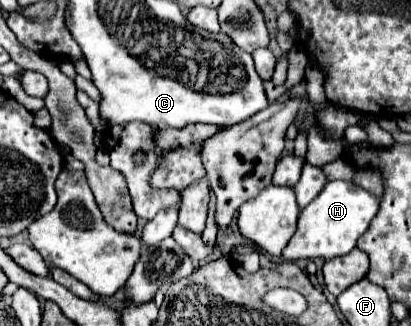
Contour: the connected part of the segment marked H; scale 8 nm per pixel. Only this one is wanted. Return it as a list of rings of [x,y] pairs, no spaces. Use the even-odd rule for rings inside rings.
[[[333,180],[327,182],[319,196],[301,210],[297,220],[297,232],[293,234],[291,242],[283,250],[285,260],[299,260],[299,258],[335,258],[351,252],[357,244],[357,238],[367,230],[371,218],[379,210],[379,200],[371,196],[367,190],[359,188],[353,182]]]

